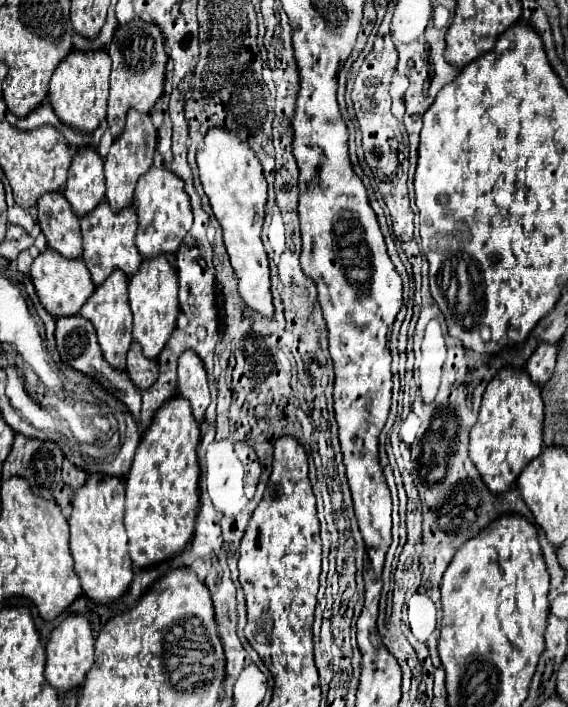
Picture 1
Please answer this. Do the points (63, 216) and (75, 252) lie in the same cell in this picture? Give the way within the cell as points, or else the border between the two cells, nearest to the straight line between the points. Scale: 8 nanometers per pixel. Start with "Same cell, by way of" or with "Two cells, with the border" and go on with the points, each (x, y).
Same cell, by way of (76, 233)

